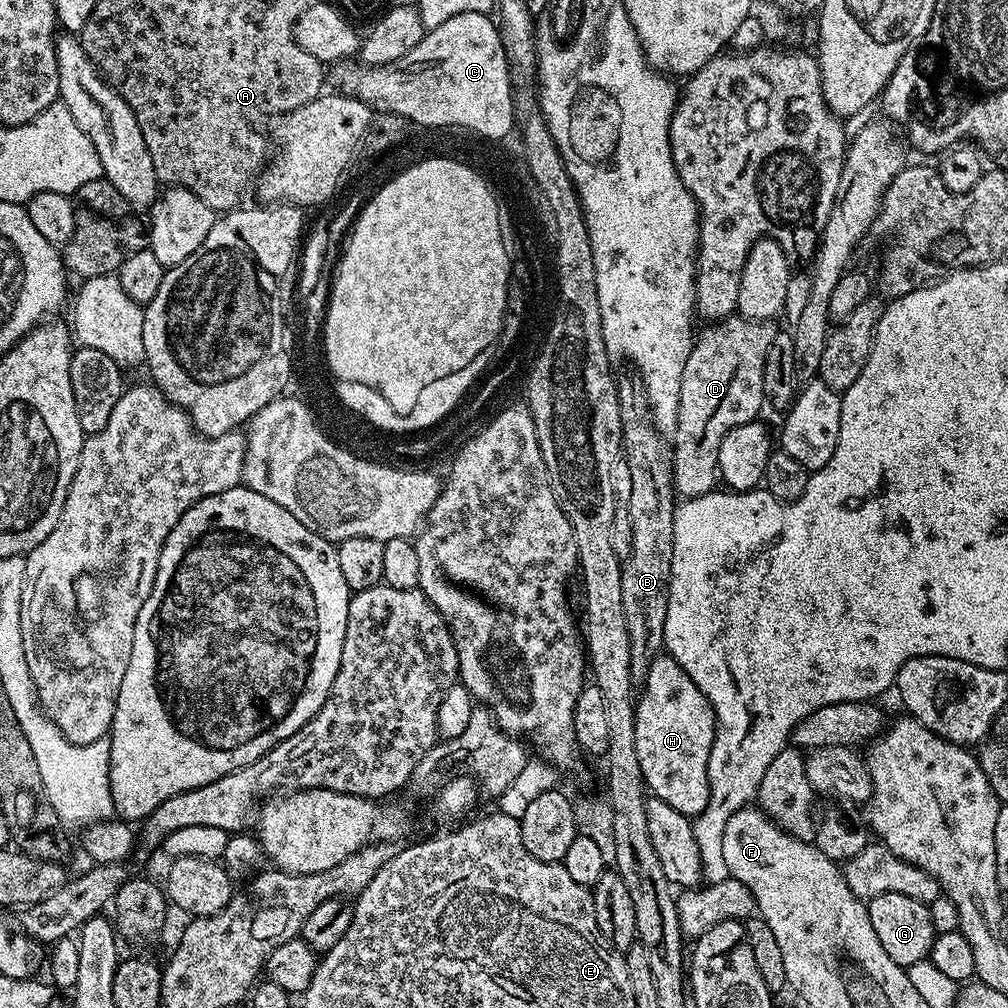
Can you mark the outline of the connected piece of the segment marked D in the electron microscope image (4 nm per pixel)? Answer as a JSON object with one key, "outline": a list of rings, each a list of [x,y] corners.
{"outline":[[[739,314],[726,316],[699,329],[692,341],[690,358],[682,366],[682,390],[678,394],[678,422],[670,436],[672,453],[672,482],[677,497],[691,498],[708,496],[711,488],[718,484],[719,446],[726,434],[735,427],[755,421],[760,416],[760,407],[766,401],[763,392],[763,366],[767,350],[777,334],[775,323],[767,320],[747,320]]]}

